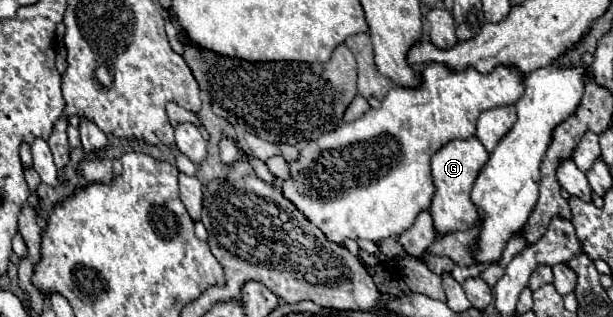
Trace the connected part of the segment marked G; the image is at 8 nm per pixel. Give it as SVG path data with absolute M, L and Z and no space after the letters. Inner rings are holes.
M473 136L467 140L451 140L449 144L445 144L439 152L433 154L431 158L431 174L433 174L433 184L435 184L435 194L429 206L435 230L439 236L449 234L449 232L459 232L459 230L467 230L473 228L479 220L477 208L469 198L471 186L479 174L479 170L483 168L483 164L489 160L489 154L485 150L485 146Z

